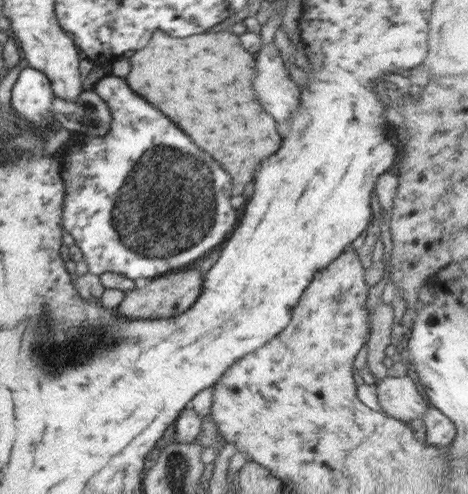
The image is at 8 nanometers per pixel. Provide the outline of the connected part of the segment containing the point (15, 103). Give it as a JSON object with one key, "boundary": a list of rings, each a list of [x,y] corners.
{"boundary":[[[29,65],[20,71],[12,87],[11,108],[15,113],[20,114],[28,122],[30,127],[41,132],[38,130],[39,128],[50,128],[52,120],[55,120],[52,114],[52,99],[54,97],[55,94],[53,93],[50,79],[43,72]]]}

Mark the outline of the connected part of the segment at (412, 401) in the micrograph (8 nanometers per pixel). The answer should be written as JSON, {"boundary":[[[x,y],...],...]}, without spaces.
{"boundary":[[[407,375],[403,378],[386,377],[376,385],[379,403],[389,417],[403,421],[423,419],[429,411],[429,404]]]}

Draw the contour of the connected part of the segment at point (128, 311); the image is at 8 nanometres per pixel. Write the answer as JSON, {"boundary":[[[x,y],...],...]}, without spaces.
{"boundary":[[[196,265],[158,276],[144,288],[135,287],[127,291],[124,301],[117,307],[118,315],[135,320],[172,319],[188,311],[188,308],[195,304],[203,290],[203,278],[204,274],[197,269]]]}

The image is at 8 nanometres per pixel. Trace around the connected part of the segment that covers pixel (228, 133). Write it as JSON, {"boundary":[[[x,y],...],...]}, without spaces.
{"boundary":[[[156,30],[146,48],[138,50],[130,58],[132,70],[126,76],[128,86],[160,108],[172,122],[176,122],[202,150],[214,156],[224,170],[232,176],[234,196],[242,194],[242,190],[252,182],[254,172],[260,162],[272,156],[280,148],[280,134],[276,130],[276,122],[270,114],[258,114],[260,102],[252,90],[252,76],[256,74],[256,62],[250,52],[242,48],[238,35],[228,31],[208,32],[192,38],[172,38],[162,30]]]}

